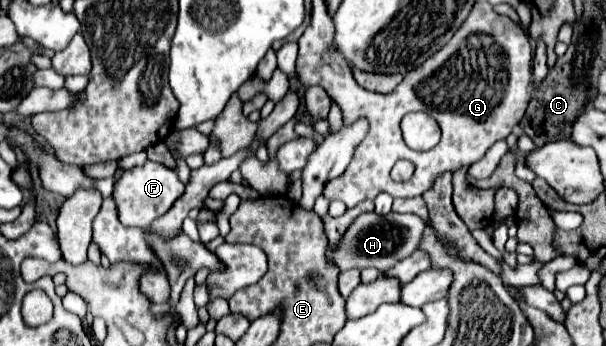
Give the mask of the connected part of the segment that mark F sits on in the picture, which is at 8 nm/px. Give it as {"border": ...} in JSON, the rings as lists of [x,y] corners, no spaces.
{"border":[[[146,162],[144,166],[136,166],[130,170],[124,170],[120,180],[114,184],[114,202],[116,210],[120,214],[120,222],[124,226],[136,226],[136,228],[148,228],[156,218],[166,214],[170,206],[184,194],[184,184],[178,180],[176,172],[158,164],[158,162]]]}

